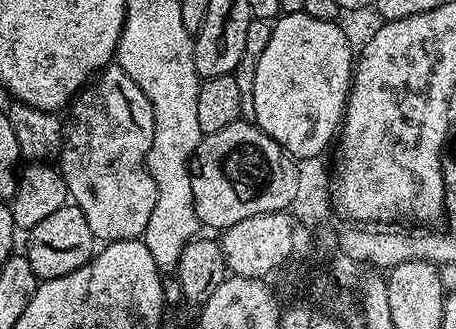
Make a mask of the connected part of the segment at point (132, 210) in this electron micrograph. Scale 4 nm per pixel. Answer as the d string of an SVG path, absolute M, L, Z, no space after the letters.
M113 64L96 75L76 95L75 101L68 107L68 114L69 122L67 118L63 126L65 140L61 144L59 169L65 177L72 205L78 206L83 216L87 216L87 224L91 224L94 239L105 244L140 239L147 228L147 220L151 220L157 199L155 180L145 163L155 132L151 100L143 96L143 88L139 88L139 84L131 80L131 76L122 72L120 66Z

